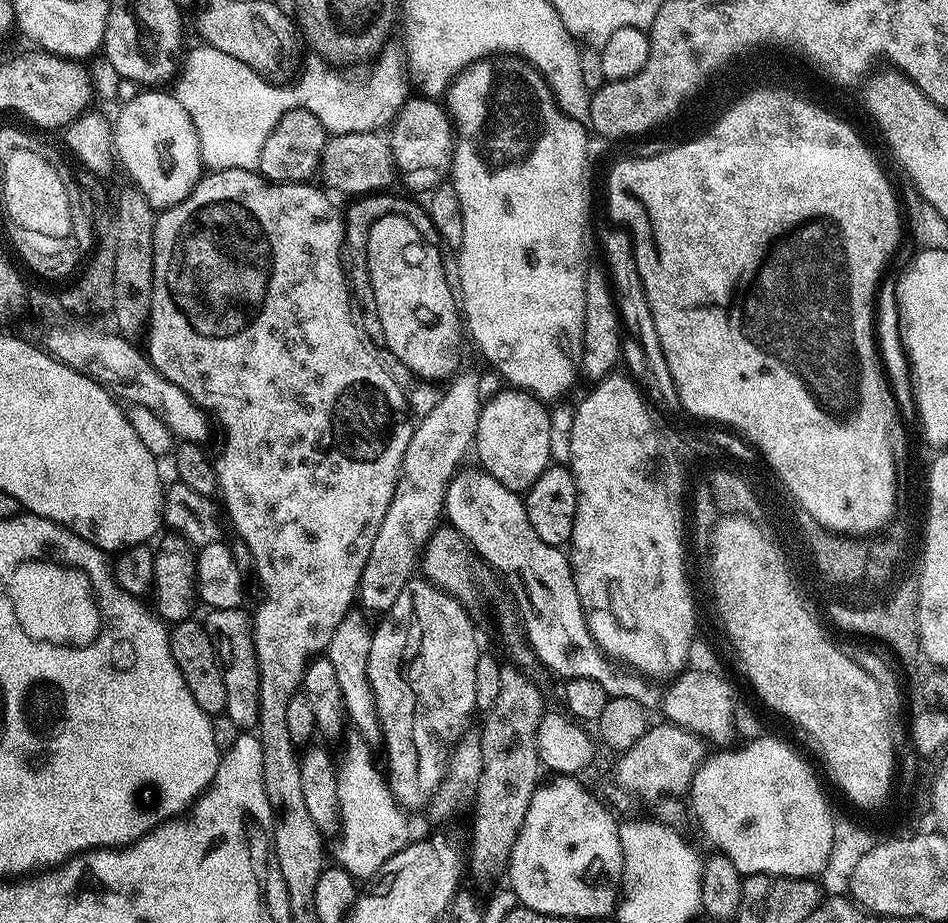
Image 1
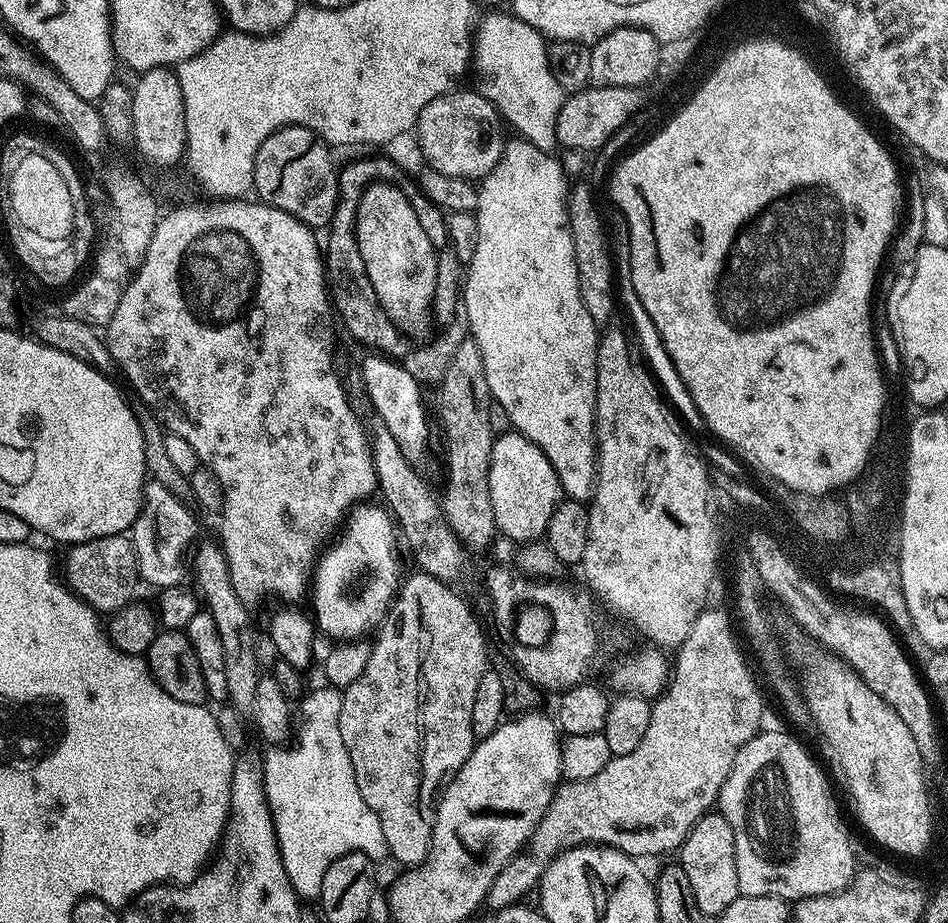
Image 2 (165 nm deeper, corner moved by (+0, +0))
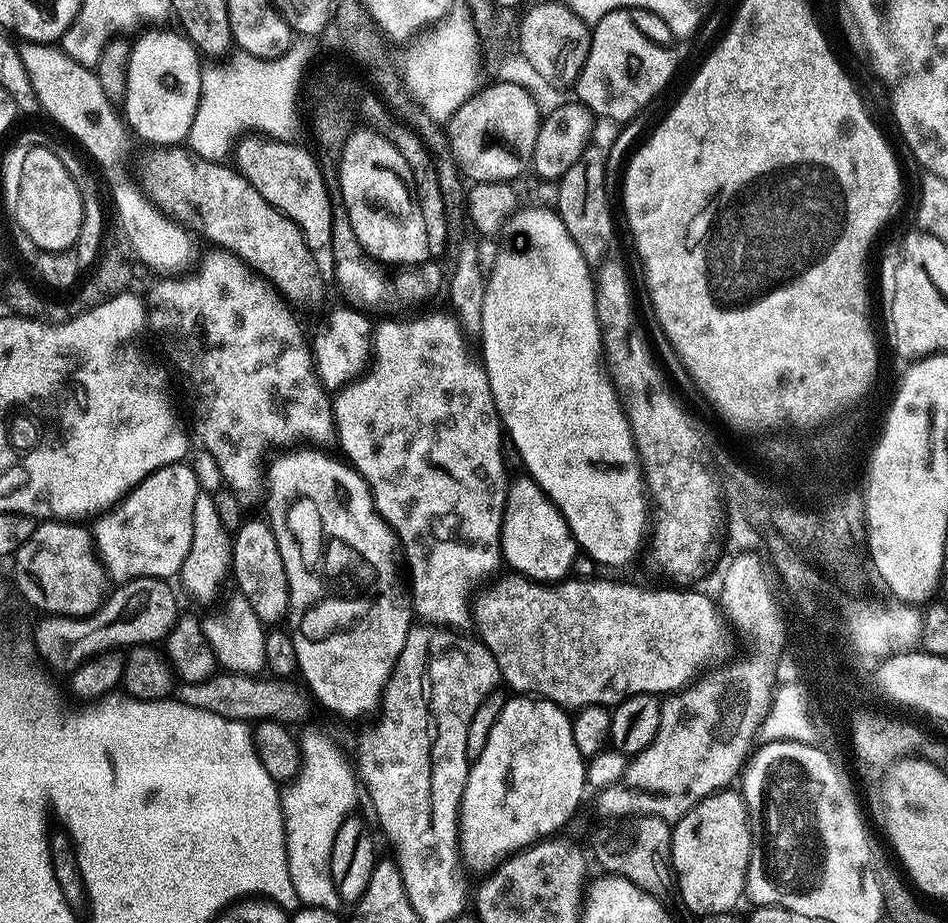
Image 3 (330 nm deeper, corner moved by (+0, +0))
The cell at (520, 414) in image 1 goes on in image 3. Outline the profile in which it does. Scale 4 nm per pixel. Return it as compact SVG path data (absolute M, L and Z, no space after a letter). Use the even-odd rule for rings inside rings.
M520 474L516 481L507 485L503 501L504 517L500 522L500 555L513 573L537 582L559 582L573 571L578 555L578 545L568 523L554 506L551 498L527 475Z

